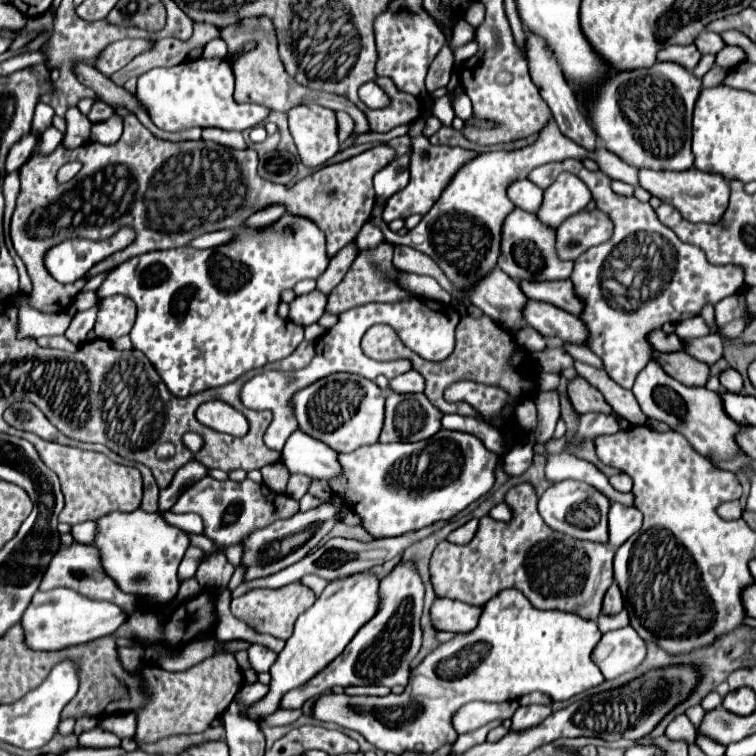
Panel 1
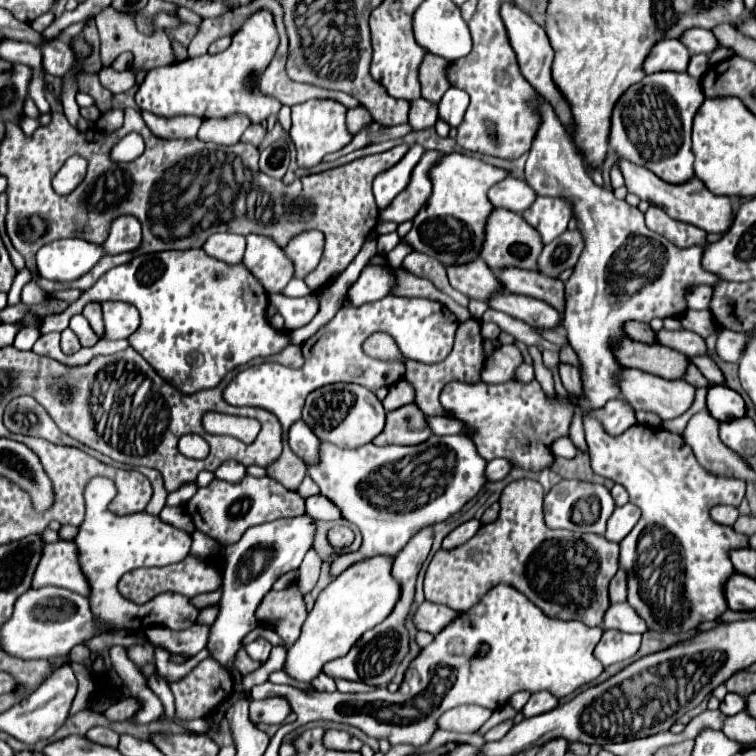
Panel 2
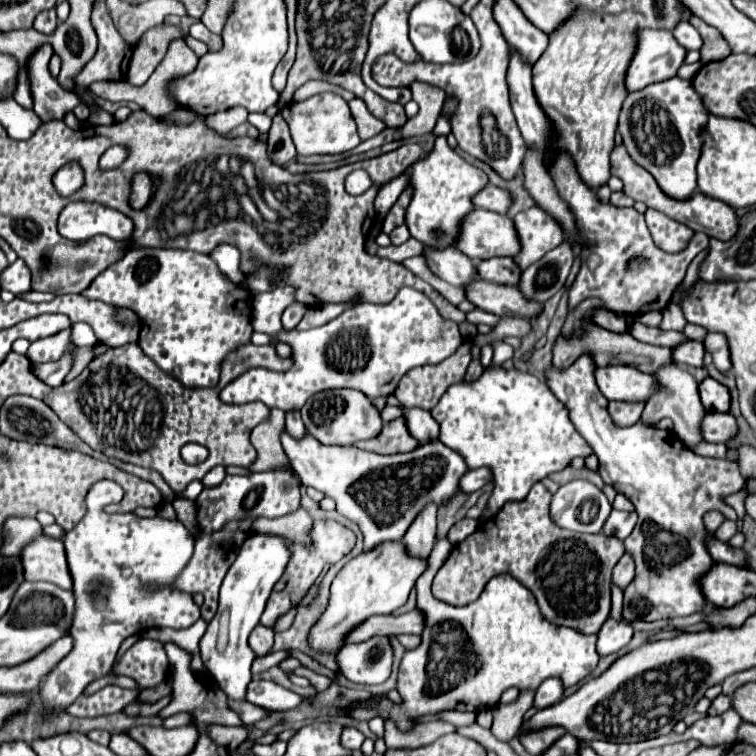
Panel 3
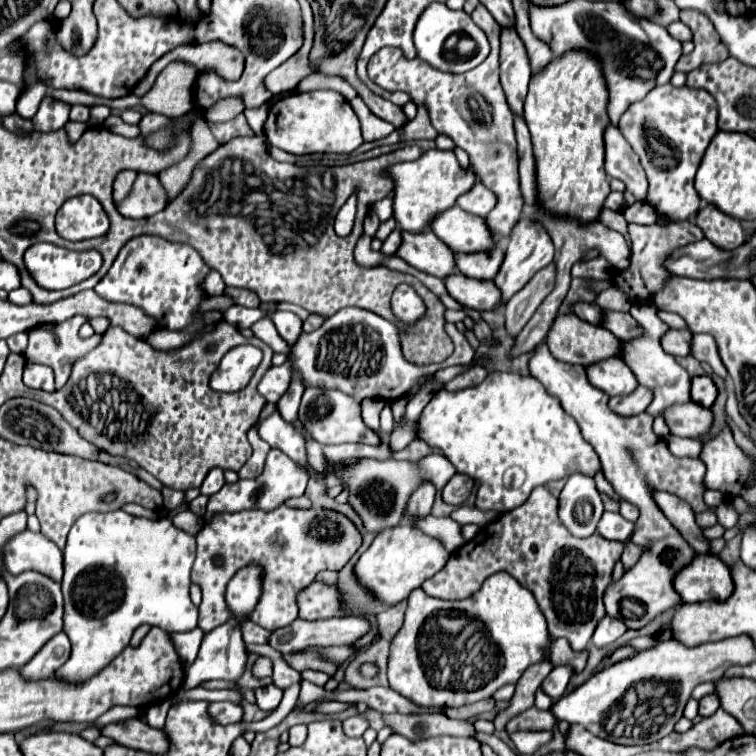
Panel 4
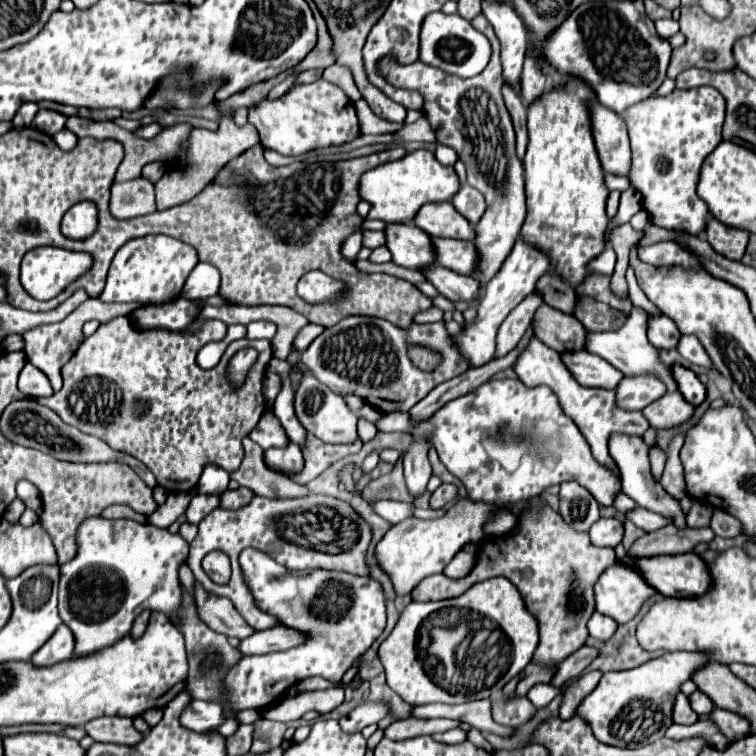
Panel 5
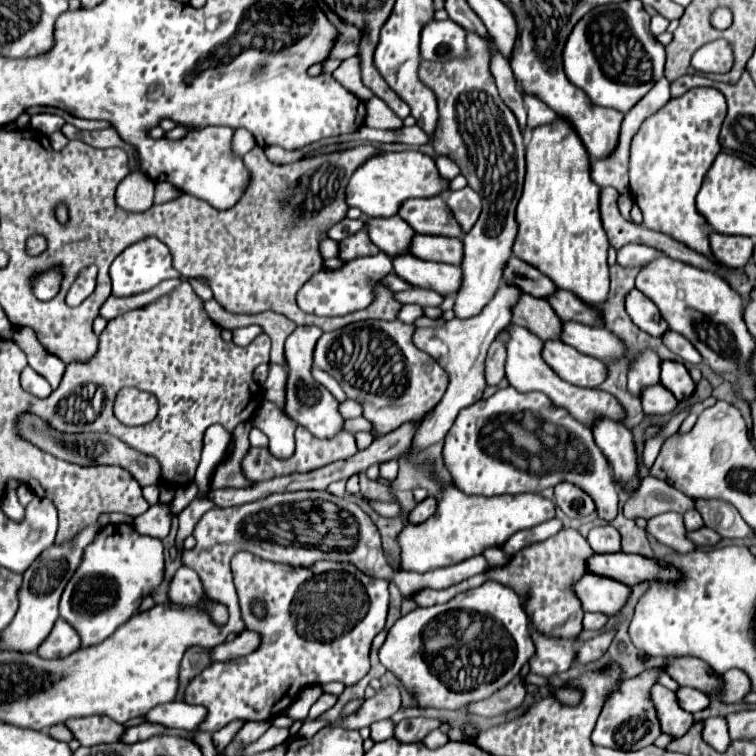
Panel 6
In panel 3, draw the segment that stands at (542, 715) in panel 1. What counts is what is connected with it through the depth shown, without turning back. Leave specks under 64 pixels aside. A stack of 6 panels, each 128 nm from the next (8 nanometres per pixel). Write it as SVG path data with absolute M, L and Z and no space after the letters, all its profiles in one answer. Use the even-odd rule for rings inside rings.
M548 678L540 684L540 688L536 690L536 698L534 698L534 708L542 710L548 708L552 704L556 704L562 698L562 682L558 678Z

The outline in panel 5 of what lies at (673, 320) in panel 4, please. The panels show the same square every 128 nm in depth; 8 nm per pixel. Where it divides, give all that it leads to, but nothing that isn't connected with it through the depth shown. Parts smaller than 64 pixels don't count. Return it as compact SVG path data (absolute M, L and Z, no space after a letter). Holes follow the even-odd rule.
M628 266L628 270L626 270L626 280L628 280L628 292L630 292L630 300L632 300L632 304L634 306L642 306L650 316L660 316L662 312L644 296L644 292L642 292L642 288L638 286L638 280L636 280L636 274L634 274L634 270Z

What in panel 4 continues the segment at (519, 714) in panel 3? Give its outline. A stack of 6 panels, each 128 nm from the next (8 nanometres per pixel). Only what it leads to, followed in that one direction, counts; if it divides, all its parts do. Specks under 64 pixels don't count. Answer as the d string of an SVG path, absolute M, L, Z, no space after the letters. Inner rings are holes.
M540 662L540 664L530 666L530 668L522 674L522 678L520 678L518 684L516 684L516 692L514 692L508 708L500 710L500 712L496 714L496 718L494 718L494 726L496 726L498 732L504 730L504 724L508 724L508 720L510 720L512 716L516 716L516 712L524 712L524 710L528 710L528 708L534 706L536 690L540 688L542 680L550 674L550 670L552 670L552 664L550 664L550 662L546 662L546 664Z

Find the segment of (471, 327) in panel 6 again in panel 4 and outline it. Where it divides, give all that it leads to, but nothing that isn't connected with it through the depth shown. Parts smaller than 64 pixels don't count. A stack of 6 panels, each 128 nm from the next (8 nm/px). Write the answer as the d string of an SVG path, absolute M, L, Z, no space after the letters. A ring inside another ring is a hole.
M520 218L516 222L516 228L512 228L510 232L510 240L508 240L508 248L506 248L506 258L500 266L498 276L494 278L496 286L500 288L502 296L504 296L504 304L512 298L512 294L516 294L540 268L544 268L546 264L550 264L554 258L554 244L548 236L548 232L544 230L544 226L532 218ZM422 484L410 498L408 502L408 514L410 518L426 518L430 516L430 510L432 510L432 504L434 504L434 496L436 496L436 490L432 484Z

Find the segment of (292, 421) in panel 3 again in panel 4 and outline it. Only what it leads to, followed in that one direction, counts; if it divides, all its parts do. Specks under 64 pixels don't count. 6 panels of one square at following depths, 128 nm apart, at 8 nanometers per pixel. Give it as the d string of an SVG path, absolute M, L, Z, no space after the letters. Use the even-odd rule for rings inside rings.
M294 376L288 392L286 392L286 394L280 398L280 402L278 402L278 412L280 412L280 416L284 416L284 420L290 422L290 424L292 424L292 420L298 420L298 406L300 406L302 392L304 392L302 380L300 380L298 376Z

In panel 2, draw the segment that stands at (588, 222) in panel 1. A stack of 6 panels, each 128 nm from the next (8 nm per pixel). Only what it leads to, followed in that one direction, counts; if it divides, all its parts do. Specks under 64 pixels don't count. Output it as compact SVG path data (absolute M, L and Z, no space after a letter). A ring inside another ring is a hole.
M578 228L566 230L556 240L552 240L550 244L544 246L544 250L540 254L540 272L544 276L558 278L558 274L562 270L572 268L578 262L582 248L584 248L582 232Z

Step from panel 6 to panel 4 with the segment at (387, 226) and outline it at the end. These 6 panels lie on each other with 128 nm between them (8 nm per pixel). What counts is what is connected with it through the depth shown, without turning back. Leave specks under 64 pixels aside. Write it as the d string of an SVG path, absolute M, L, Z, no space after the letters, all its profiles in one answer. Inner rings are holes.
M432 230L420 234L402 232L402 238L396 256L404 258L414 268L442 280L456 272L456 254Z

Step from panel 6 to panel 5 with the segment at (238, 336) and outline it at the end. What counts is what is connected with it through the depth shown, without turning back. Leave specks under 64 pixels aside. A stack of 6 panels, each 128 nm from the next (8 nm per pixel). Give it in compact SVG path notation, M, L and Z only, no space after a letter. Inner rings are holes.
M252 322L248 324L248 334L246 334L250 340L254 338L266 338L266 340L272 340L276 336L276 324L272 322Z

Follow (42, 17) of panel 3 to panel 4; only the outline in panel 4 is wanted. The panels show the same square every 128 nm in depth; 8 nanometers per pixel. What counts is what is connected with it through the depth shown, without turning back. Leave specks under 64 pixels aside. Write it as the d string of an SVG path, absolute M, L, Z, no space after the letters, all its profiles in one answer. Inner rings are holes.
M104 105L93 106L90 108L90 119L93 125L101 125L108 116L111 115L111 109Z

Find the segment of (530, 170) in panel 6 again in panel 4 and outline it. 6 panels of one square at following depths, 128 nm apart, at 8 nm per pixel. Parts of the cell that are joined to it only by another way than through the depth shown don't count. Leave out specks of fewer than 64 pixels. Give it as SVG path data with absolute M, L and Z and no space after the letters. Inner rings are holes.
M582 48L552 58L540 72L532 74L528 96L524 102L524 118L532 134L536 156L536 180L538 198L548 212L560 212L592 222L598 218L606 196L610 194L608 176L604 172L604 128L608 128L608 86L604 86L604 74L600 58Z

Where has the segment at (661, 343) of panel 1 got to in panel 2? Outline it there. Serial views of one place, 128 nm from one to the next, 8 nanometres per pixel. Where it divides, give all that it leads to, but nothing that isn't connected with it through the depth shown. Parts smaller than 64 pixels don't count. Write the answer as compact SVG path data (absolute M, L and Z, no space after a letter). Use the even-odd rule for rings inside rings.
M628 322L628 324L624 326L624 330L626 330L626 334L632 336L632 340L636 340L636 342L644 342L644 344L656 344L656 342L658 342L654 330L652 330L648 324Z

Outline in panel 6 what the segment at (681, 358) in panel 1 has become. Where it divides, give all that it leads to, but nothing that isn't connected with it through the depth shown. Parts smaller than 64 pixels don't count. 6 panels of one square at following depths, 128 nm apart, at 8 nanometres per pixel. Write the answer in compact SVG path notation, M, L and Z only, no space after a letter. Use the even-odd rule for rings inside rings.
M522 294L520 302L514 306L512 324L518 324L532 334L536 334L540 340L560 340L560 332L564 322L556 316L554 308L540 298Z

